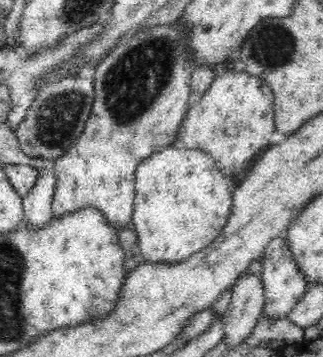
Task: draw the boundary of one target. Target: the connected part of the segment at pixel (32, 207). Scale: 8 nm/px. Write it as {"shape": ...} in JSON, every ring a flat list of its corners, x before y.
{"shape":[[46,166,39,168,34,187,23,197,24,220,38,230,49,223,54,216,52,201,54,201,55,177,54,170]]}

